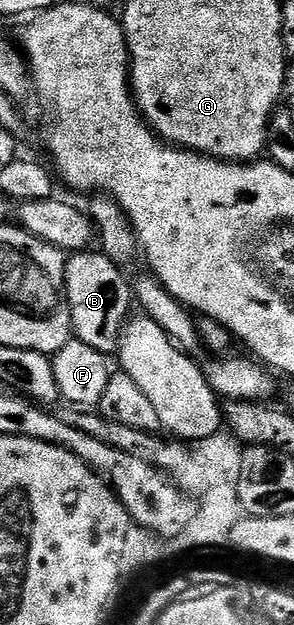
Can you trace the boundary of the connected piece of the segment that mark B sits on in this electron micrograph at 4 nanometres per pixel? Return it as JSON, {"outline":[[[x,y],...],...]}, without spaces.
{"outline":[[[100,250],[79,251],[68,256],[65,264],[65,288],[71,309],[73,334],[91,349],[106,353],[116,352],[121,345],[121,336],[130,318],[129,302],[135,299],[131,283],[125,280],[126,272],[116,267]]]}

